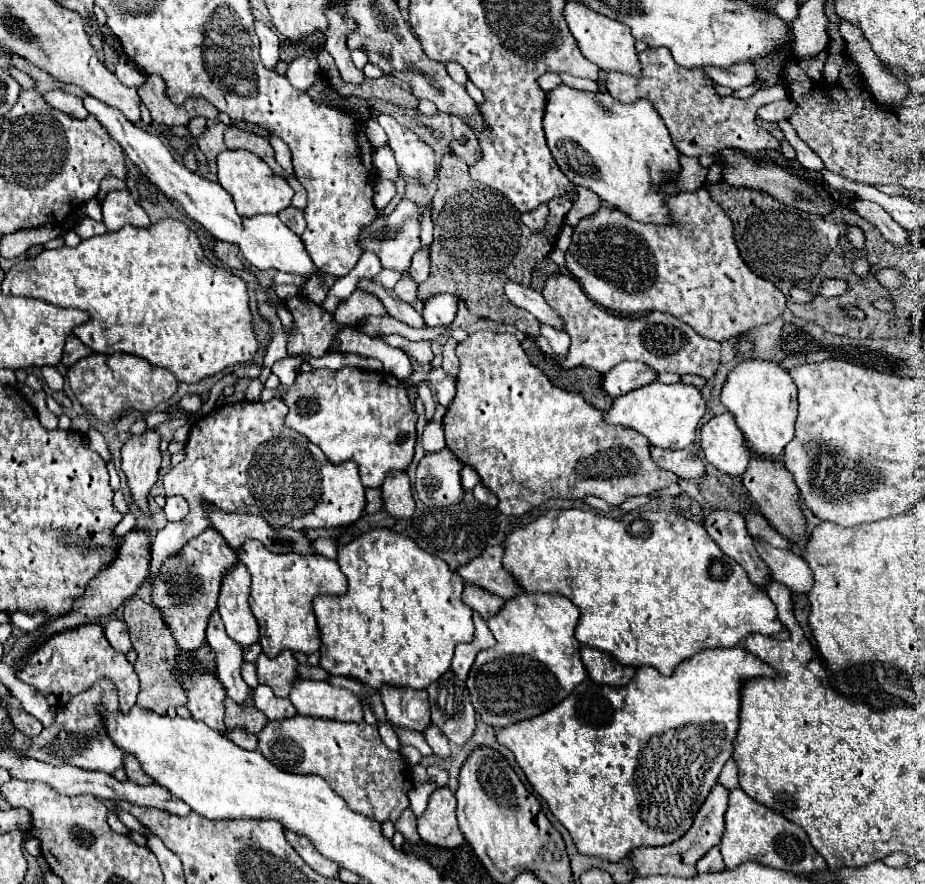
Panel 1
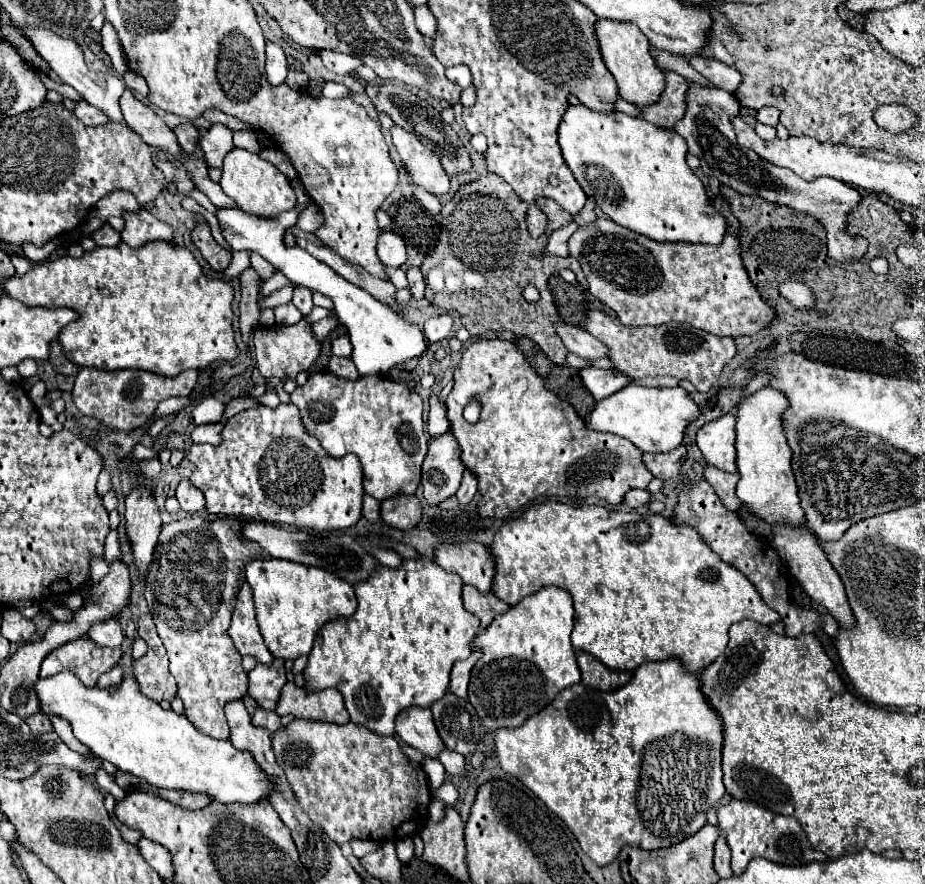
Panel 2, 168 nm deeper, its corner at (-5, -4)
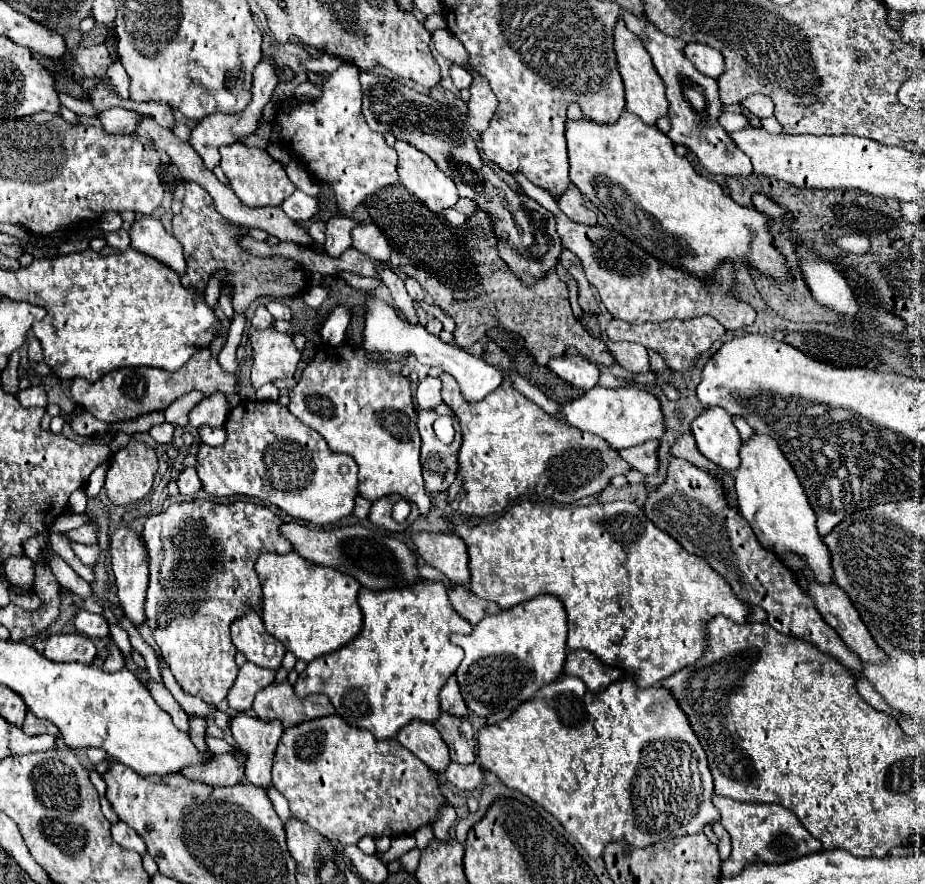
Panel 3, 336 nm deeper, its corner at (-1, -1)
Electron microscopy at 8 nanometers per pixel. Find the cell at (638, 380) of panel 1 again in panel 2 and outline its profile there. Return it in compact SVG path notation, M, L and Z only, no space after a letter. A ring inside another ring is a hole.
M583 367L579 371L579 377L585 385L585 389L593 395L593 399L603 399L609 397L613 393L617 393L619 389L623 389L625 385L629 385L629 377L621 371L603 371L597 367Z

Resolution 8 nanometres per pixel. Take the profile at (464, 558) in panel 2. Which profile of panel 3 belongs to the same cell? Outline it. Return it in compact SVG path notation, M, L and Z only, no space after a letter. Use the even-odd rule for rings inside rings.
M419 532L413 534L413 542L419 556L429 566L441 570L453 584L467 584L471 580L467 544L459 536Z

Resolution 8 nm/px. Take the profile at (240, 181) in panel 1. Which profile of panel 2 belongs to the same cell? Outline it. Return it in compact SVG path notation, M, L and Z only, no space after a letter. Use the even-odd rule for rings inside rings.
M233 149L225 155L223 161L223 177L221 177L223 191L237 201L237 205L245 213L253 215L267 215L275 217L283 211L289 211L295 207L295 193L287 181L287 177L269 161L263 161L259 155L253 155L245 149Z

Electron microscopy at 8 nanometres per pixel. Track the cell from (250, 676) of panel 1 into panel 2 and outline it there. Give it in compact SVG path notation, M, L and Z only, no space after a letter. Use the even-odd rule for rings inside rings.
M199 515L177 519L161 527L159 543L153 553L151 569L145 577L145 599L149 603L149 613L159 623L157 633L169 655L169 669L177 681L177 695L183 699L185 717L205 735L215 739L229 739L223 707L233 699L241 699L247 693L247 673L241 667L241 655L235 649L231 637L227 635L235 597L245 581L245 565L253 559L267 559L267 553L259 545L245 541L241 537L243 521L233 519L205 519Z

